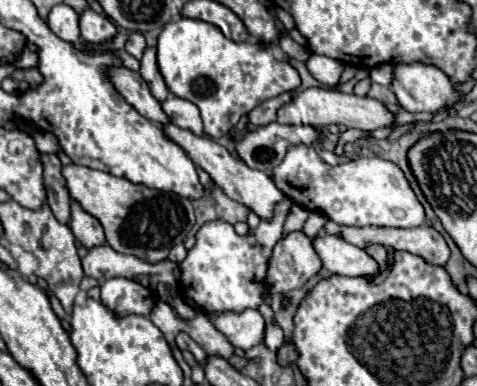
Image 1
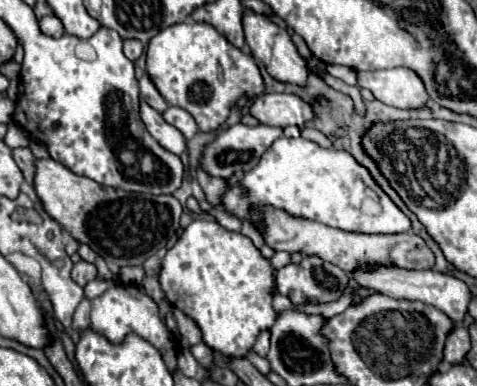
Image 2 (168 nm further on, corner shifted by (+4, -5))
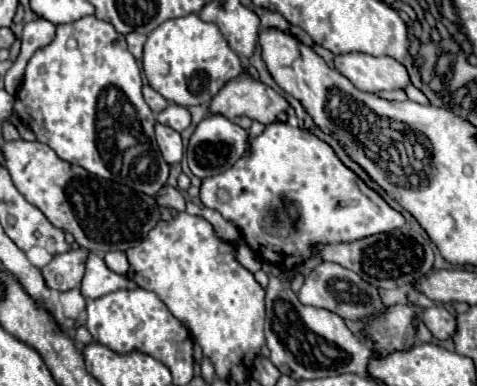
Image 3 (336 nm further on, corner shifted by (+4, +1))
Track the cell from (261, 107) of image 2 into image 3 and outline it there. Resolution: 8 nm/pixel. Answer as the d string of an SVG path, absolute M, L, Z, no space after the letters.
M244 70L210 100L208 108L212 114L220 114L228 120L248 116L262 124L270 124L280 112L286 112L288 102L276 90L260 80L254 80Z

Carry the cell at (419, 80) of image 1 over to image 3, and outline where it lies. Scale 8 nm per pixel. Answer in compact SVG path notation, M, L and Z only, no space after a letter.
M362 52L334 56L334 66L364 92L398 90L410 84L406 68L390 56L368 56Z

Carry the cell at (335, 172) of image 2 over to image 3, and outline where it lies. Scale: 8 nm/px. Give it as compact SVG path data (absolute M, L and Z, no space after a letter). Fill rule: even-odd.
M272 122L264 126L260 136L248 138L248 150L250 154L230 170L202 180L200 200L234 224L262 262L290 270L326 244L360 240L404 224L400 212L390 208L338 160L326 142L308 130L292 128L288 122ZM218 188L230 192L228 202L218 202Z

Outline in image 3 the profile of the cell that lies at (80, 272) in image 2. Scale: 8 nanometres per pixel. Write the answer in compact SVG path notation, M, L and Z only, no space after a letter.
M82 248L68 250L64 254L52 256L52 260L42 268L42 276L48 288L66 292L80 286L84 272L84 260L82 260Z

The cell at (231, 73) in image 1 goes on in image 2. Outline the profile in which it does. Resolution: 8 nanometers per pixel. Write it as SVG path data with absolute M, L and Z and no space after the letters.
M186 20L182 24L174 24L164 28L160 34L156 34L146 52L146 70L158 92L164 96L164 100L170 106L184 108L192 114L192 118L198 124L200 132L216 132L230 116L230 110L240 100L240 96L246 96L248 100L260 96L264 92L264 80L260 74L260 68L252 54L244 54L236 46L232 46L218 30L210 24L200 24L194 20Z

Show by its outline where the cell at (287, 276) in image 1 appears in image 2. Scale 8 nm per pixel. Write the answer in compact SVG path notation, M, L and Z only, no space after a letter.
M302 258L300 264L286 264L276 272L276 288L294 304L330 302L340 298L348 274L322 258Z

